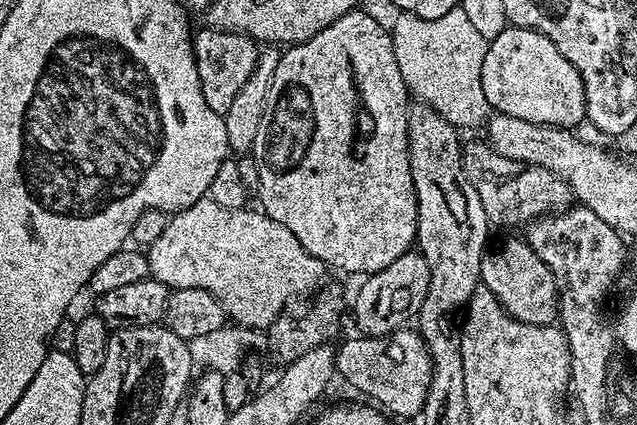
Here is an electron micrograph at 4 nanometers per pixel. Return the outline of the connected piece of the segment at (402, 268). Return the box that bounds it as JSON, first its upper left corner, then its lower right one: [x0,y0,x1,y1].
[354,250,430,337]

